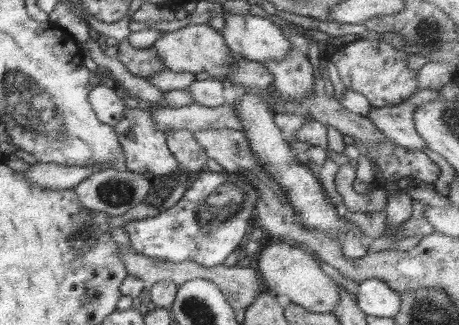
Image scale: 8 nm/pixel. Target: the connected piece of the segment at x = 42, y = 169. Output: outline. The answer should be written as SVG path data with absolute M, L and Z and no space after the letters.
M57 163L32 164L28 171L22 173L30 183L40 188L52 188L52 191L68 191L76 188L85 177L97 169L92 166L62 165Z

